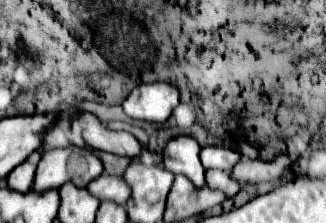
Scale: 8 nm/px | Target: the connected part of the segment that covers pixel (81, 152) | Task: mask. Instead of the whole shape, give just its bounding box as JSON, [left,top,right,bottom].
[34,147,104,189]

